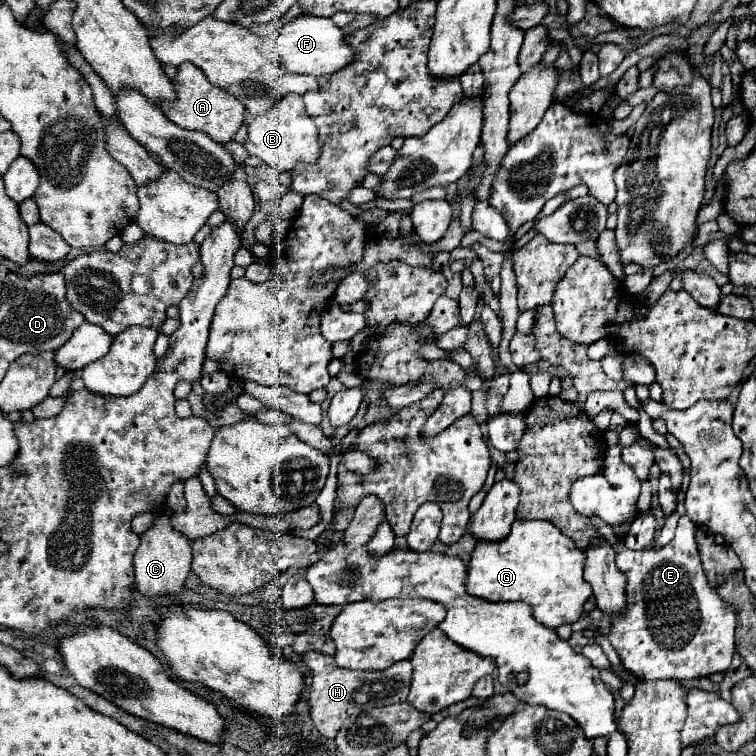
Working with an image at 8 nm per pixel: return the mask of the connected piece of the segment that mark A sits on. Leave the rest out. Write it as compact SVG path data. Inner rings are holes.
M183 62L179 66L179 74L175 76L173 86L177 92L177 100L161 104L161 110L169 116L173 124L187 128L187 130L201 130L219 144L233 140L233 136L237 134L237 130L241 128L245 120L245 106L233 94L211 84L207 76L203 74L203 70L191 62Z

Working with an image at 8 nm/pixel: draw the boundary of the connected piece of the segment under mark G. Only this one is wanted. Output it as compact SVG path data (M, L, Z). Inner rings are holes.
M515 520L511 534L501 542L477 542L467 568L467 592L487 602L523 600L533 606L535 618L557 628L573 624L583 614L591 586L583 578L585 554L569 536L545 520Z

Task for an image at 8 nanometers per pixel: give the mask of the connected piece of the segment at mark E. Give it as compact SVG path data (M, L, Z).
M681 516L675 538L659 550L633 552L625 548L625 536L617 538L616 564L627 576L627 614L611 620L609 642L621 658L621 664L639 680L689 680L725 672L735 654L735 610L709 586L703 564L699 574L699 552L695 544L695 524Z

